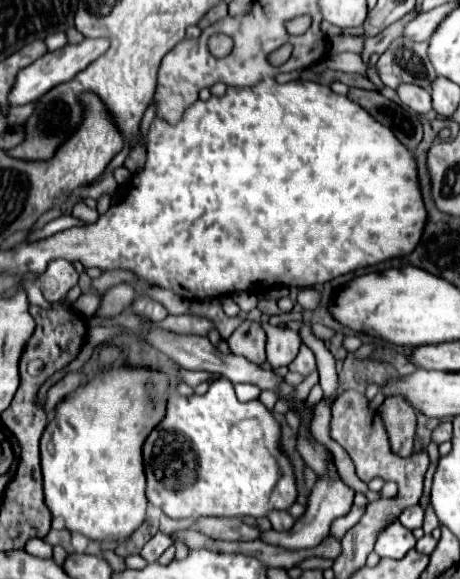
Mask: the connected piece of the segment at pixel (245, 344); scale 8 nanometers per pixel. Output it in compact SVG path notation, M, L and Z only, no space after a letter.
M245 320L227 340L229 350L237 356L247 358L249 362L265 362L265 330L257 322Z

